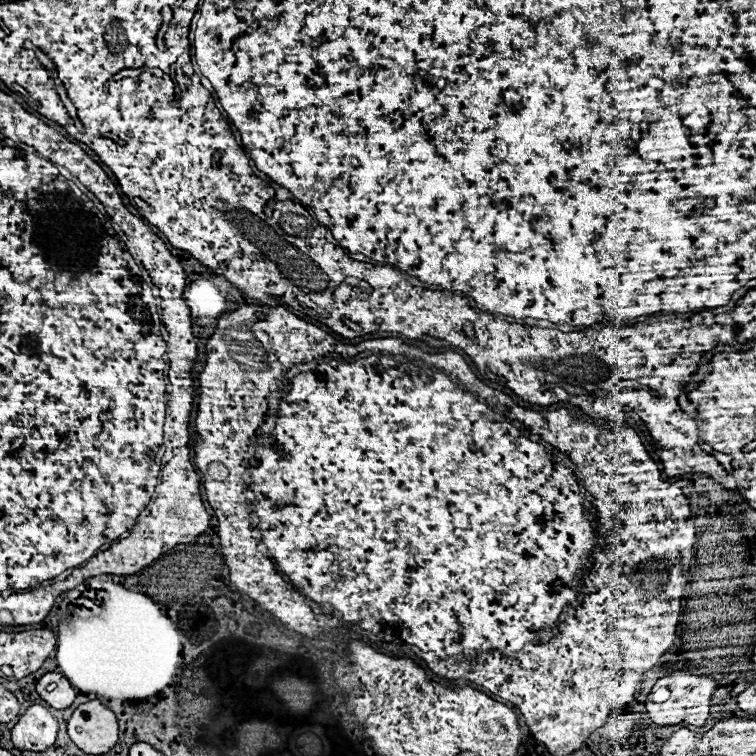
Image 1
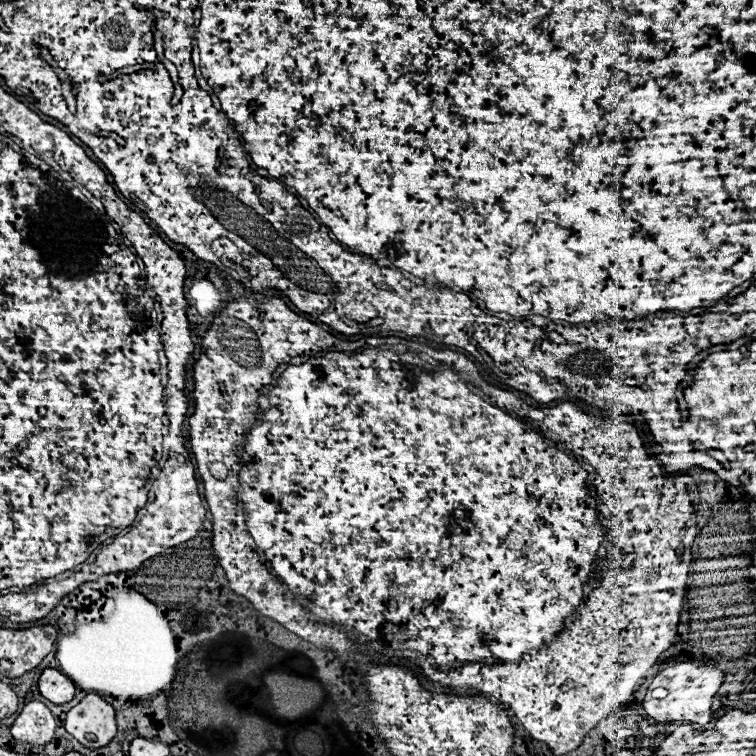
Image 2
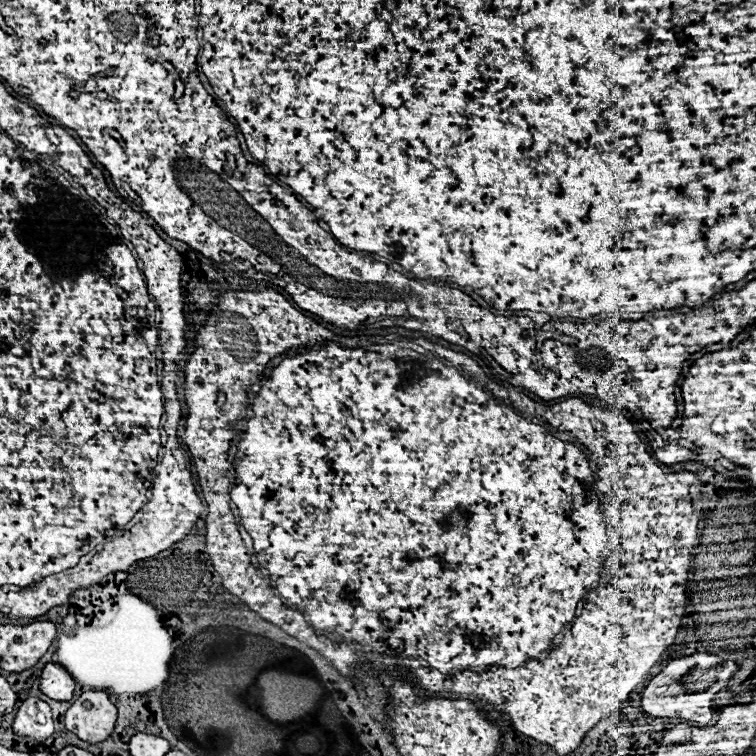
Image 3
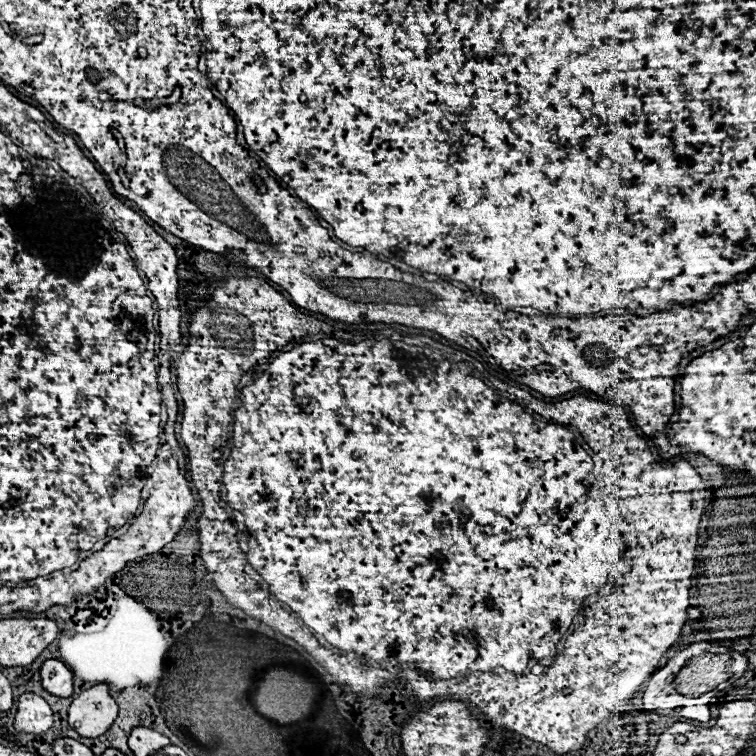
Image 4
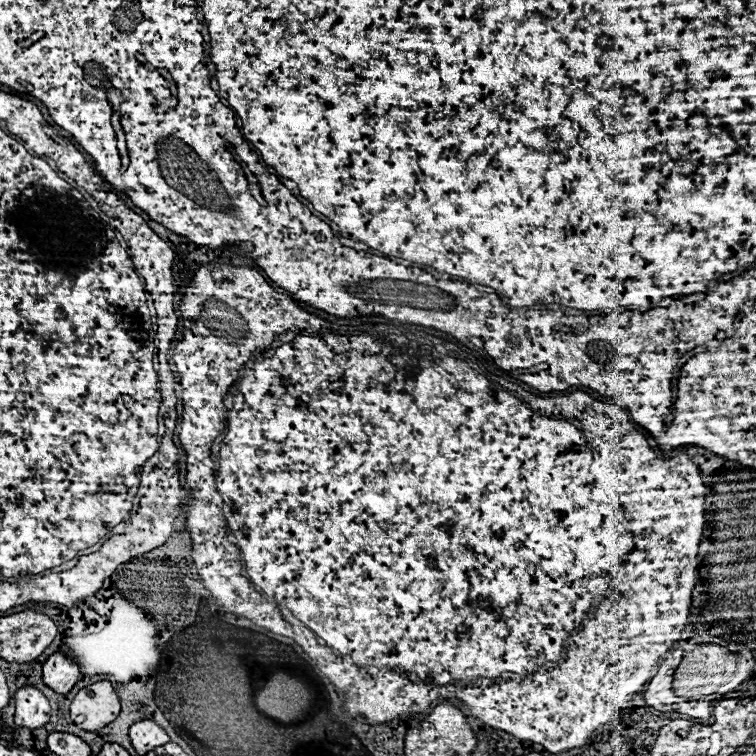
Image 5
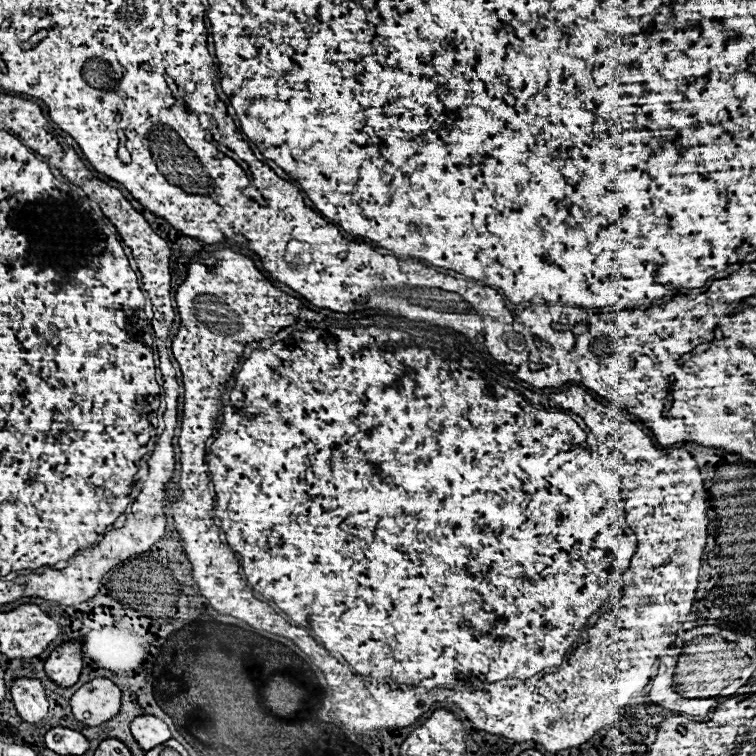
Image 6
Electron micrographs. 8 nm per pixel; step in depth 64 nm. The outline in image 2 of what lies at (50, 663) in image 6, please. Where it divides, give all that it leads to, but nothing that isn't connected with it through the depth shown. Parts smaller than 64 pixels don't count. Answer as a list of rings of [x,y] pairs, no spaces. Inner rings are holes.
[[[46,668],[38,680],[38,688],[40,694],[50,700],[52,704],[68,704],[74,698],[74,684],[72,680],[68,680],[62,672],[54,670],[54,668]]]

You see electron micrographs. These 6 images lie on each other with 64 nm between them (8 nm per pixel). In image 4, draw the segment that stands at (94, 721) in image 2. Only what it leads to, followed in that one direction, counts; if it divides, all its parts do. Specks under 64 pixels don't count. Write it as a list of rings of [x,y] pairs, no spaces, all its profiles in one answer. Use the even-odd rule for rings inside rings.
[[[106,684],[92,686],[80,692],[68,708],[68,724],[82,738],[100,738],[108,732],[118,716],[118,706]]]

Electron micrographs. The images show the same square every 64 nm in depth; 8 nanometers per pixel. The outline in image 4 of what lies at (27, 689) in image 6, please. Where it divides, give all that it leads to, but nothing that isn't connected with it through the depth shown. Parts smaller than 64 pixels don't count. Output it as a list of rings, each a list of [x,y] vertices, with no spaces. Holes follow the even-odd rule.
[[[32,692],[18,698],[18,712],[14,718],[14,728],[26,734],[46,734],[52,728],[52,710],[48,702]]]

